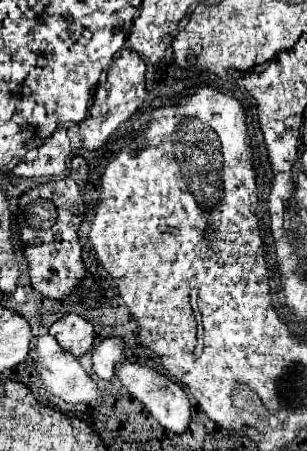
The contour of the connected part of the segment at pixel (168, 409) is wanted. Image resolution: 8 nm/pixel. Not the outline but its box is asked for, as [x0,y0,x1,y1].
[116,362,192,434]

